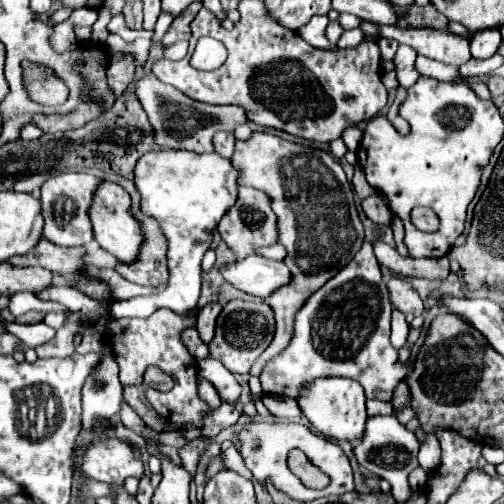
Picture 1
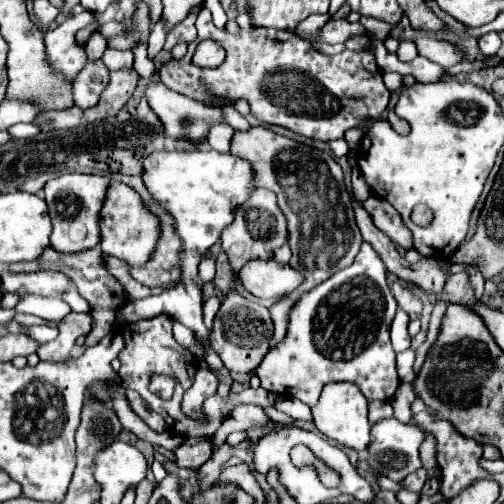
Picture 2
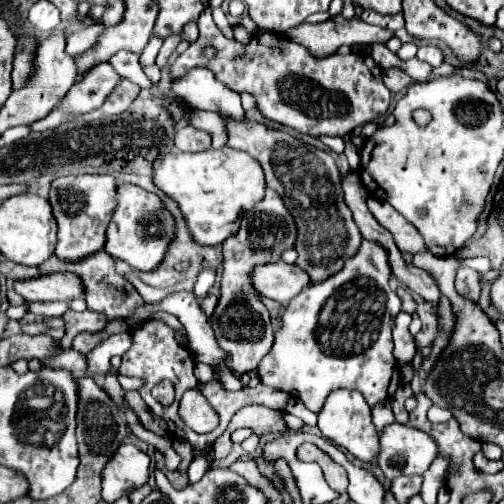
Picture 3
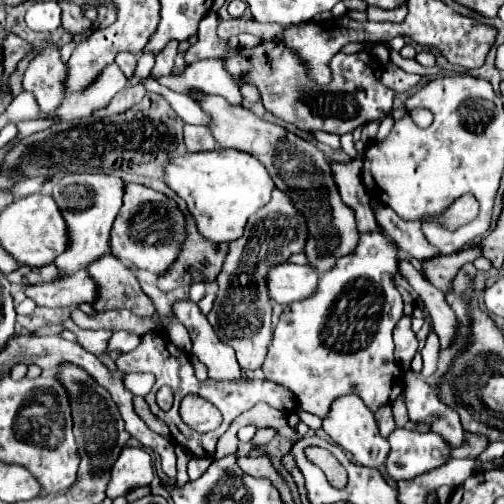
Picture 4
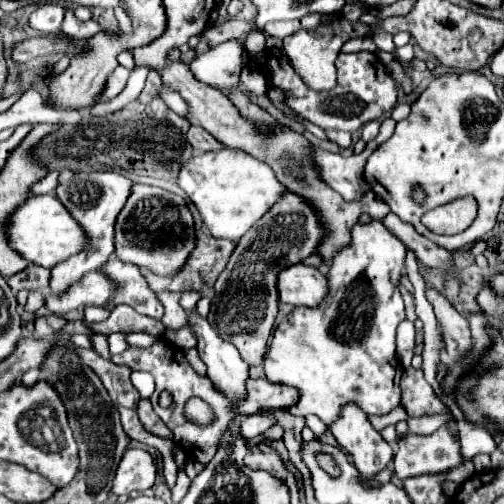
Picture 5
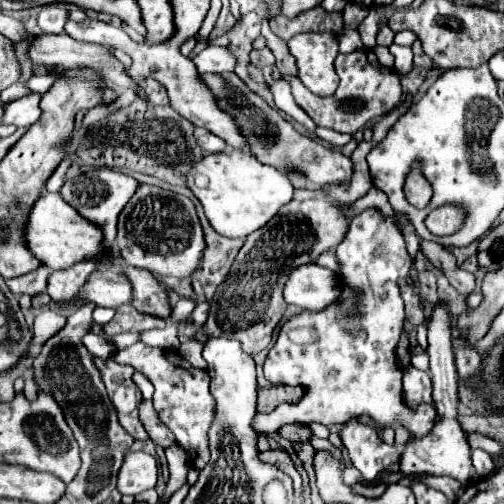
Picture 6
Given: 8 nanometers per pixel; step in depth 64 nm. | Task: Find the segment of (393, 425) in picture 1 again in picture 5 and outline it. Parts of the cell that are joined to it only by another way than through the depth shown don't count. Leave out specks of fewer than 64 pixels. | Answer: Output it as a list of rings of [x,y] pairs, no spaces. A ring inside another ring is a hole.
[[[446,426],[438,428],[430,436],[404,434],[396,440],[398,450],[394,454],[394,474],[400,480],[420,474],[446,472],[462,462],[458,438],[448,432]]]

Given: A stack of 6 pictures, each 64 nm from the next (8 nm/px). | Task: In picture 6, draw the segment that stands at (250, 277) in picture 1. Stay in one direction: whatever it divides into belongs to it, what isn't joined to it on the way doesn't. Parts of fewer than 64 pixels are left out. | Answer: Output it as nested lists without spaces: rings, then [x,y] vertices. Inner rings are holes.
[[[304,264],[288,274],[284,286],[284,300],[304,310],[324,310],[340,298],[340,282],[332,270],[316,264]]]

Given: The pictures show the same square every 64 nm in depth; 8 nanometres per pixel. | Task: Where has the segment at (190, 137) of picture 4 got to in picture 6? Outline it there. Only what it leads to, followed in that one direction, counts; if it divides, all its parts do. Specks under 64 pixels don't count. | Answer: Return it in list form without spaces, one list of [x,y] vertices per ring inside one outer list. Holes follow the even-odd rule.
[[[194,128],[194,136],[196,136],[196,142],[200,144],[200,148],[202,148],[204,154],[212,154],[212,152],[222,152],[222,150],[226,150],[226,142],[220,140],[218,136],[210,134],[210,132],[204,130],[204,128]]]

